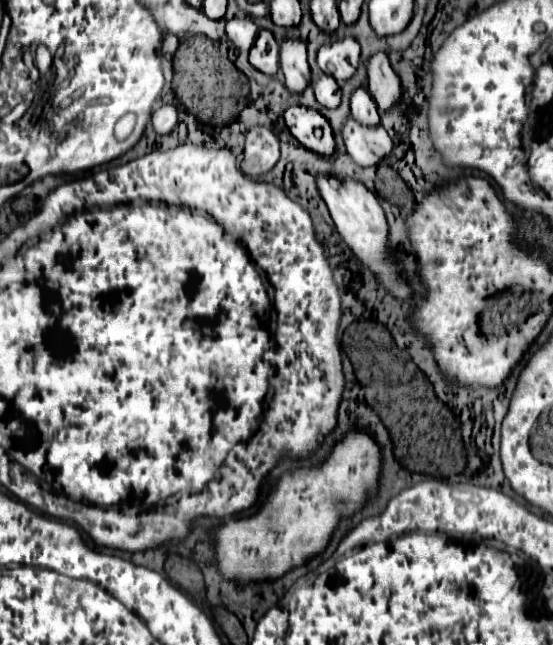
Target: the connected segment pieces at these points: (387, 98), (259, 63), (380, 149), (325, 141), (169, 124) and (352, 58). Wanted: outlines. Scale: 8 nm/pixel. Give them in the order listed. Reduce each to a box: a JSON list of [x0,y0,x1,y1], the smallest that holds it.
[[368,52,402,112],[250,30,280,76],[344,116,394,168],[284,106,336,158],[152,106,178,136],[318,38,360,80]]

